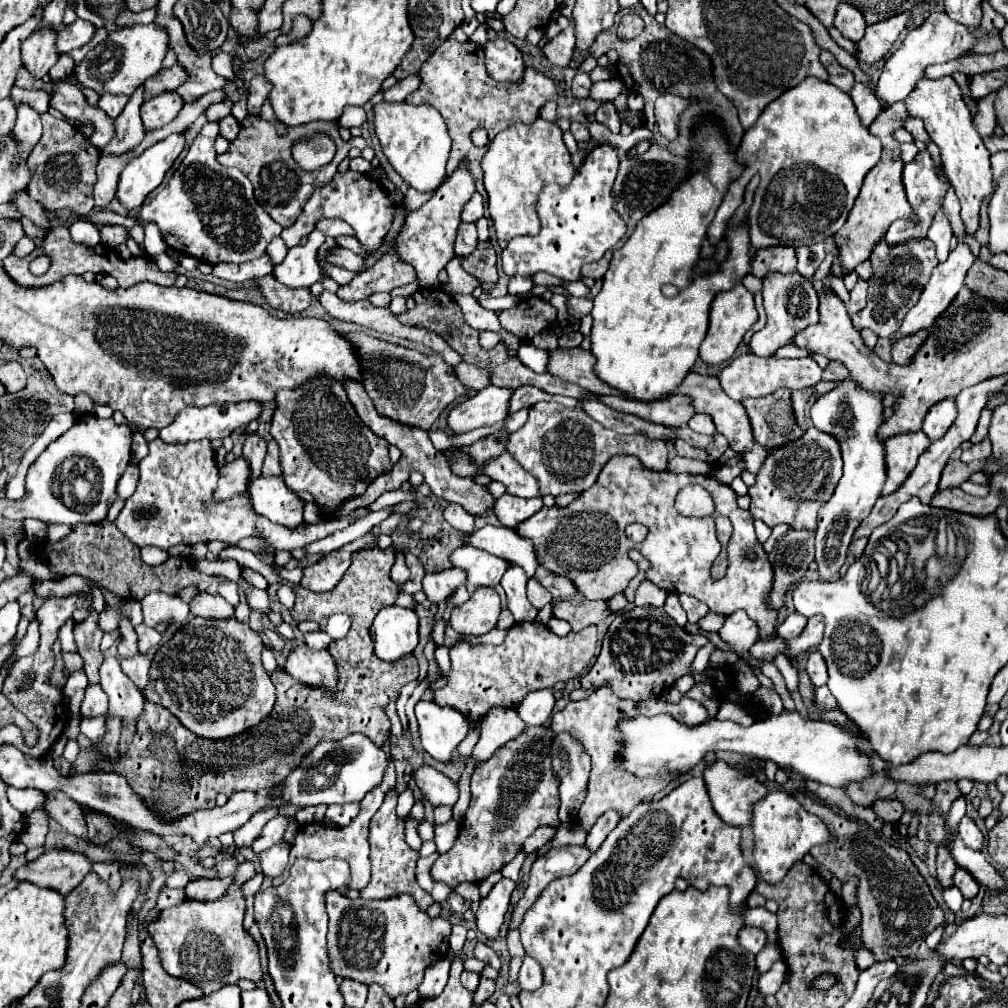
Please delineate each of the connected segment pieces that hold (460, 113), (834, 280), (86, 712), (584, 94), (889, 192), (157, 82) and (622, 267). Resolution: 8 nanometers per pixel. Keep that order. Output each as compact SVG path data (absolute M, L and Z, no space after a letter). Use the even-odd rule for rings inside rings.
M449 37L439 49L429 57L421 71L423 83L419 85L417 91L413 91L405 101L419 105L419 103L429 103L433 105L445 119L449 135L453 139L449 163L447 163L447 175L455 171L455 167L461 163L461 159L471 161L471 173L475 175L477 181L483 181L483 171L481 171L481 159L487 153L485 147L477 147L471 141L471 133L479 127L483 127L489 135L489 141L495 139L497 133L509 129L515 123L533 123L539 117L541 107L547 101L557 99L557 87L553 79L545 77L537 69L527 67L525 79L519 85L507 85L507 83L497 83L489 77L485 69L485 55L483 47L465 41L459 43L453 37Z
M829 272L827 277L829 277L829 285L831 289L836 293L836 295L845 303L849 302L850 294L844 286L843 279L831 275Z
M87 685L85 697L81 703L81 713L83 717L97 717L107 713L107 695L101 689L101 685Z
M577 69L577 71L575 71L575 77L573 77L573 85L571 85L573 95L579 97L579 99L587 99L587 97L589 97L589 91L591 91L591 85L593 85L591 75Z
M897 101L889 109L881 111L877 119L869 125L869 131L879 135L883 143L883 153L881 153L879 163L871 169L871 173L867 173L863 187L859 191L859 197L855 199L855 205L847 217L847 225L843 225L843 229L839 229L837 233L837 243L841 247L841 261L843 261L845 273L853 271L859 263L869 259L871 249L885 235L885 231L895 219L903 219L913 213L907 201L907 195L905 195L905 187L903 187L903 165L905 163L901 161L901 149L899 149L901 143L893 137L897 129L905 127L907 119L909 119L909 113L905 109L905 103Z
M181 65L161 69L155 77L149 77L145 81L145 99L151 99L163 91L175 91L185 81L187 81L187 71Z
M711 115L695 117L693 151L687 159L695 171L691 171L683 185L679 185L661 207L637 223L621 249L613 251L603 287L591 311L591 351L597 357L595 371L601 381L633 399L663 399L683 381L709 329L709 309L715 295L741 283L751 267L747 209L753 205L759 175L749 181L745 199L735 211L735 217L731 217L731 225L727 225L725 241L729 253L725 261L717 265L717 271L693 277L693 269L701 259L701 245L707 239L707 227L731 181L743 173L745 165L737 161L737 149L731 147L725 127ZM663 285L675 285L679 293L675 297L665 297L661 291Z

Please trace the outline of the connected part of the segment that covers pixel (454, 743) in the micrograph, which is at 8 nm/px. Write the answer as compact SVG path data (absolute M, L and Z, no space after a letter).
M419 701L415 705L415 717L423 749L433 759L449 763L455 757L459 743L467 737L467 717L451 707L441 707L435 701Z

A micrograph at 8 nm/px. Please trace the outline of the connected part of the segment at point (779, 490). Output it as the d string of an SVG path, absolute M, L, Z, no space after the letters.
M809 427L803 437L785 443L777 449L773 449L765 463L761 465L757 473L757 481L753 487L749 487L751 495L751 507L755 519L765 521L769 527L775 527L779 523L789 523L795 529L817 529L817 511L819 505L827 503L831 499L831 493L835 491L835 485L841 477L841 451L839 443L827 435L819 433L815 427Z

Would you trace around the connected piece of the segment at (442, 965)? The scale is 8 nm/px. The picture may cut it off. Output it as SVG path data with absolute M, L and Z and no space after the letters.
M441 959L435 965L429 965L425 971L425 979L419 985L421 997L437 997L447 983L447 975L449 975L449 961L447 959Z

